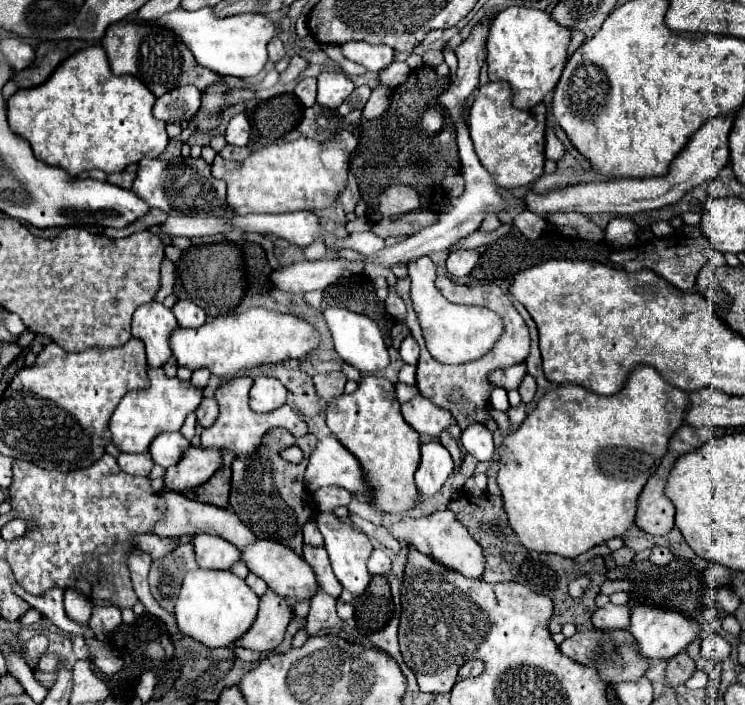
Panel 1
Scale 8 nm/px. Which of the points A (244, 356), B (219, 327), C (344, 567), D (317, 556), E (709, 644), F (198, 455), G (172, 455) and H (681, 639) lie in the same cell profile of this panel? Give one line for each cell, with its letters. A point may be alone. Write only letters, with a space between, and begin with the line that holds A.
A B
C
D
E
F
G
H

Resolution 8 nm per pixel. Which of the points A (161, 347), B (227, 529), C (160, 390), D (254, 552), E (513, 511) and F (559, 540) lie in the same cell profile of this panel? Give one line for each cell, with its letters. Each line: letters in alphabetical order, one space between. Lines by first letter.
A
B
C
D
E F

